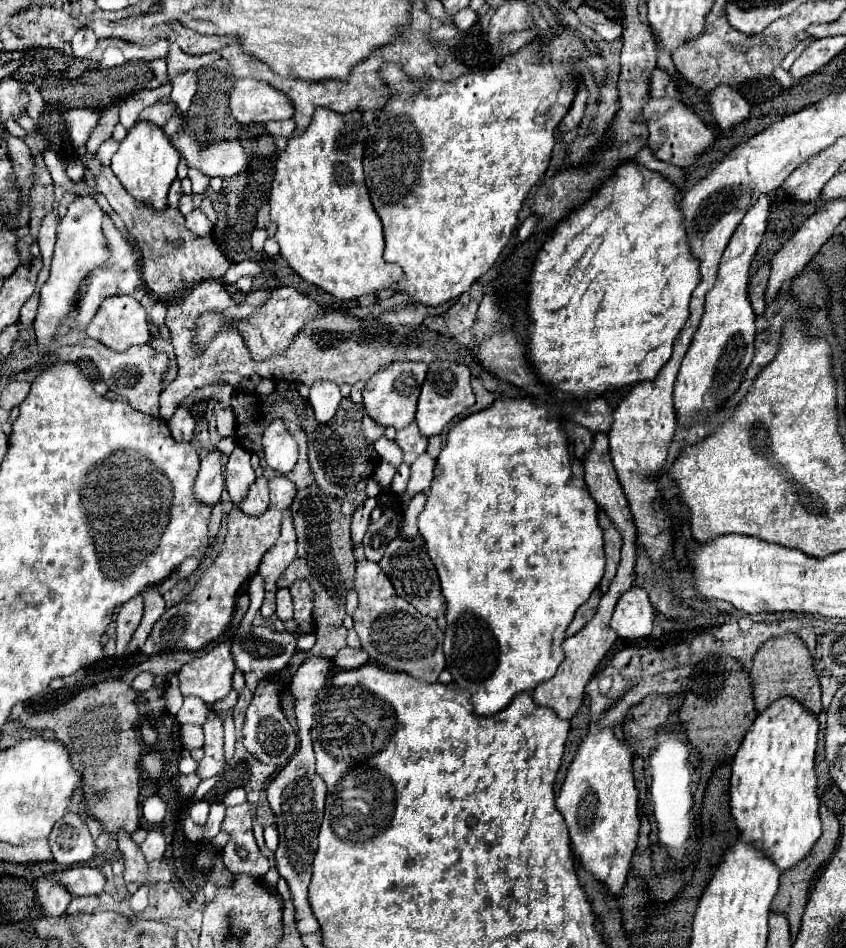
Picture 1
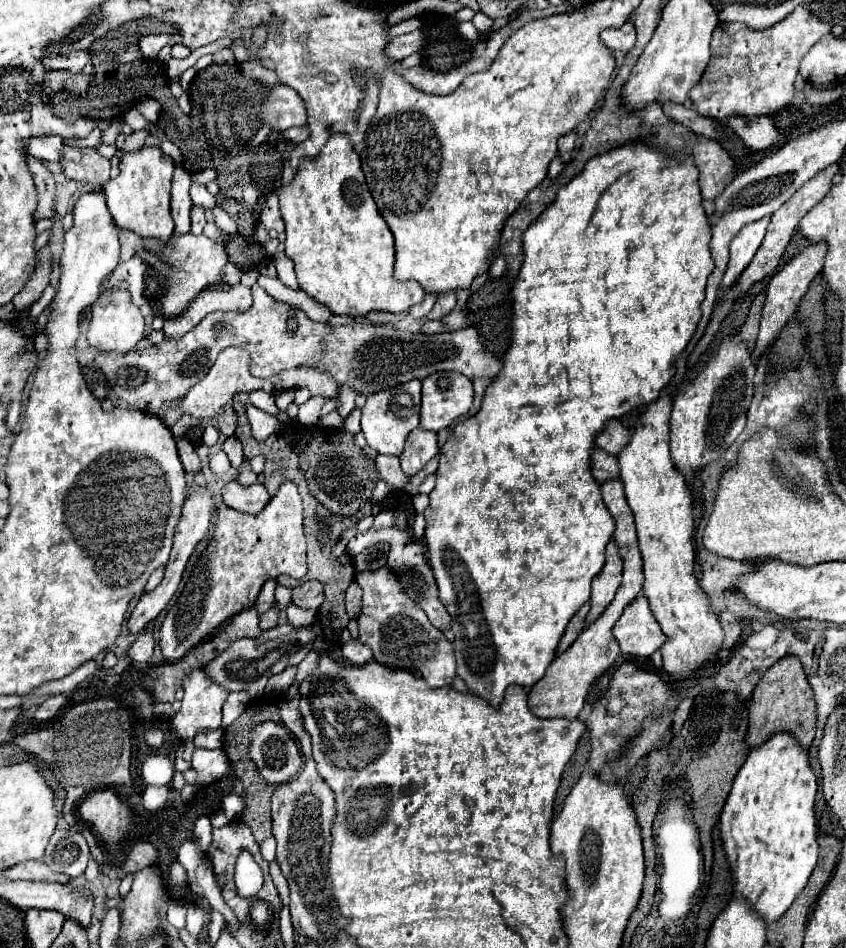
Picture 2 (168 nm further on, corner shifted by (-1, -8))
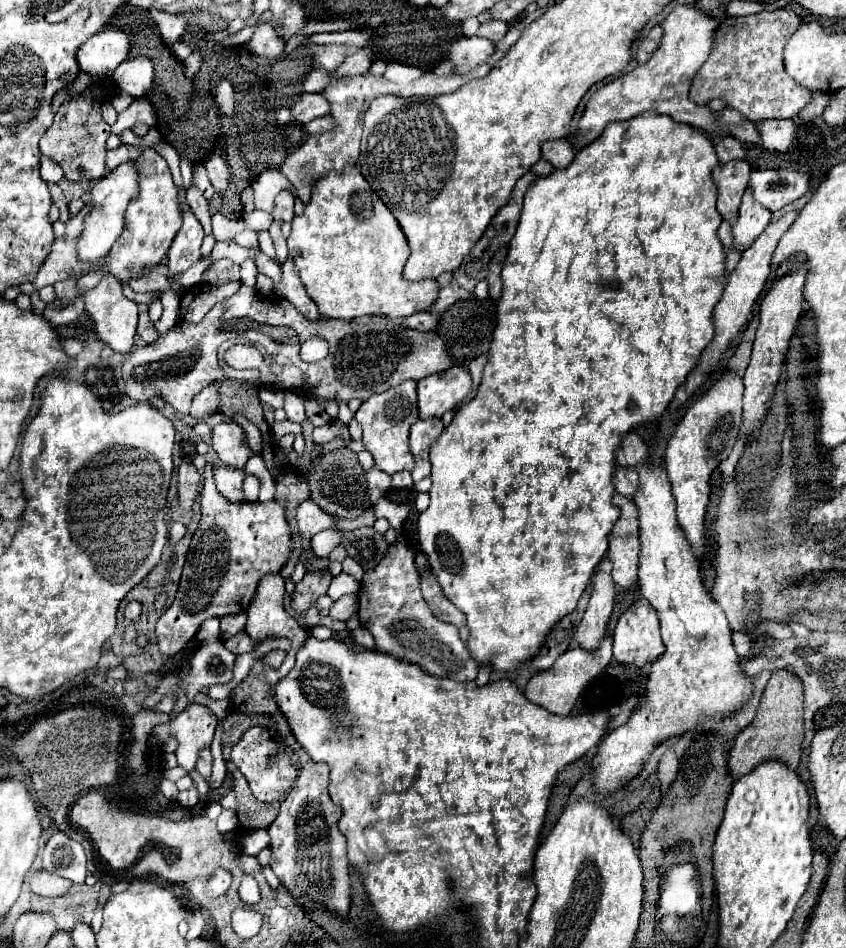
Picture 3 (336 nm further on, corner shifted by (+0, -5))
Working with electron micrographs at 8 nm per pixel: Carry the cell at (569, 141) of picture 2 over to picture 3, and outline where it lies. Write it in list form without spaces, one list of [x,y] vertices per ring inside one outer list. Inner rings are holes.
[[[568,138],[544,142],[542,154],[544,154],[544,160],[548,160],[556,170],[566,168],[574,160],[574,148]]]

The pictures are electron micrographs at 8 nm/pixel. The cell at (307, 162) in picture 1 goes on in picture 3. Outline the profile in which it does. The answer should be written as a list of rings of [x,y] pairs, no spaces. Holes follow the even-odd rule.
[[[346,166],[344,172],[330,170],[312,188],[312,198],[304,206],[300,216],[292,220],[292,232],[288,236],[288,256],[294,260],[296,272],[306,286],[310,298],[318,304],[318,310],[326,318],[354,320],[360,316],[380,314],[388,318],[406,318],[414,312],[426,310],[438,298],[438,284],[435,279],[426,282],[408,282],[402,278],[402,268],[408,258],[406,238],[396,224],[392,212],[380,202],[376,192],[368,186],[356,166]]]

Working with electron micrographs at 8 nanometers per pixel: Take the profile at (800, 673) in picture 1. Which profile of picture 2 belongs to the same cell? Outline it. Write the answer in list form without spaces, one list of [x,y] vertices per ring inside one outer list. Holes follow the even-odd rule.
[[[783,657],[763,675],[761,683],[753,691],[753,703],[749,703],[749,729],[745,743],[749,745],[749,749],[753,749],[763,745],[775,733],[787,731],[797,739],[801,747],[807,749],[815,737],[815,721],[817,711],[813,691],[807,683],[801,661],[797,657]]]

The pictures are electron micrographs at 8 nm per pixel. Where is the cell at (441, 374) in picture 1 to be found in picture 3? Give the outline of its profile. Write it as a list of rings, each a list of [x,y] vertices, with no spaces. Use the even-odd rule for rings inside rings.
[[[452,366],[442,374],[418,380],[418,408],[420,418],[442,418],[444,412],[460,406],[472,388],[470,372],[462,366]]]

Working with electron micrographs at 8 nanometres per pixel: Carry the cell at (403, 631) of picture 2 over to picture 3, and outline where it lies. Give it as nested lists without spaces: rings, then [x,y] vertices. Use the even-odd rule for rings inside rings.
[[[392,544],[380,564],[364,574],[360,584],[360,624],[374,636],[376,648],[380,652],[410,664],[420,664],[428,674],[436,678],[452,678],[456,682],[470,682],[476,678],[480,666],[472,662],[466,644],[458,636],[458,628],[440,622],[424,602],[420,592],[420,578],[414,566],[414,552],[406,544]],[[442,646],[450,650],[450,666],[442,660],[438,662],[438,656],[434,654]]]

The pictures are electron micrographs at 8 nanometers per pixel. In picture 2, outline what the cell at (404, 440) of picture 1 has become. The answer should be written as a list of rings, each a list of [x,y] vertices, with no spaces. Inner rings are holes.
[[[421,427],[413,429],[405,441],[405,451],[401,455],[401,469],[407,475],[417,475],[429,459],[439,453],[437,433],[425,431]]]

